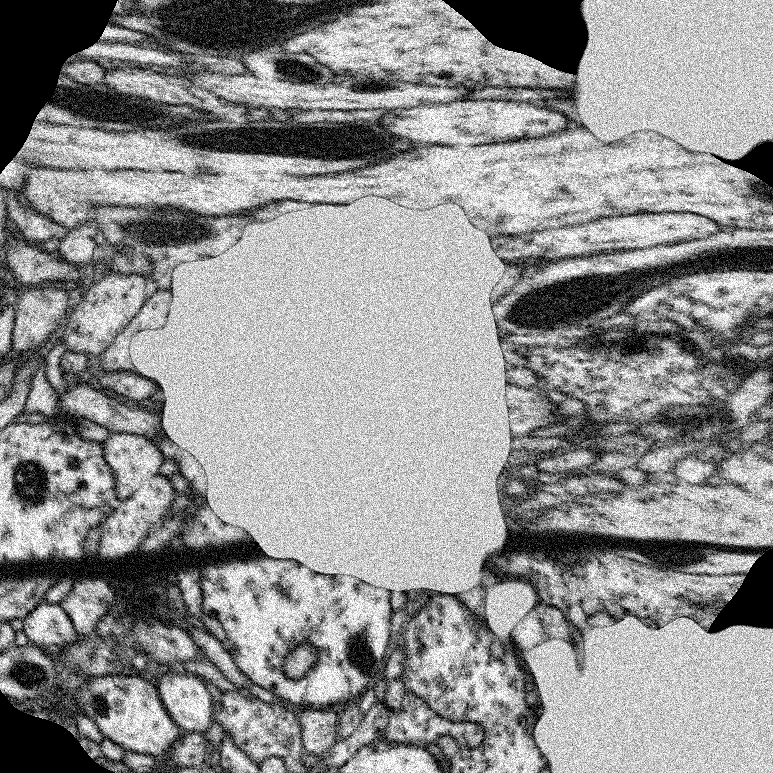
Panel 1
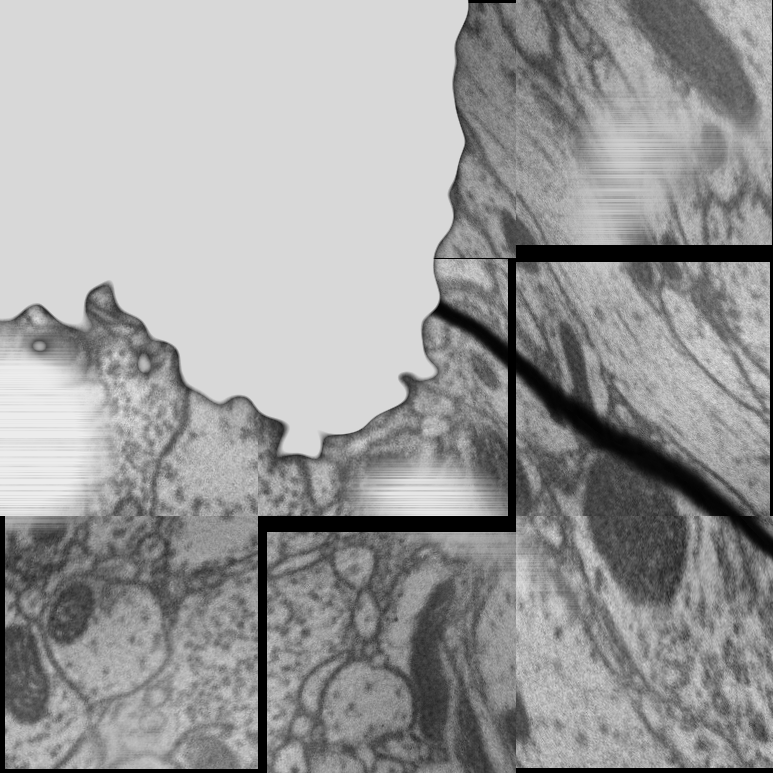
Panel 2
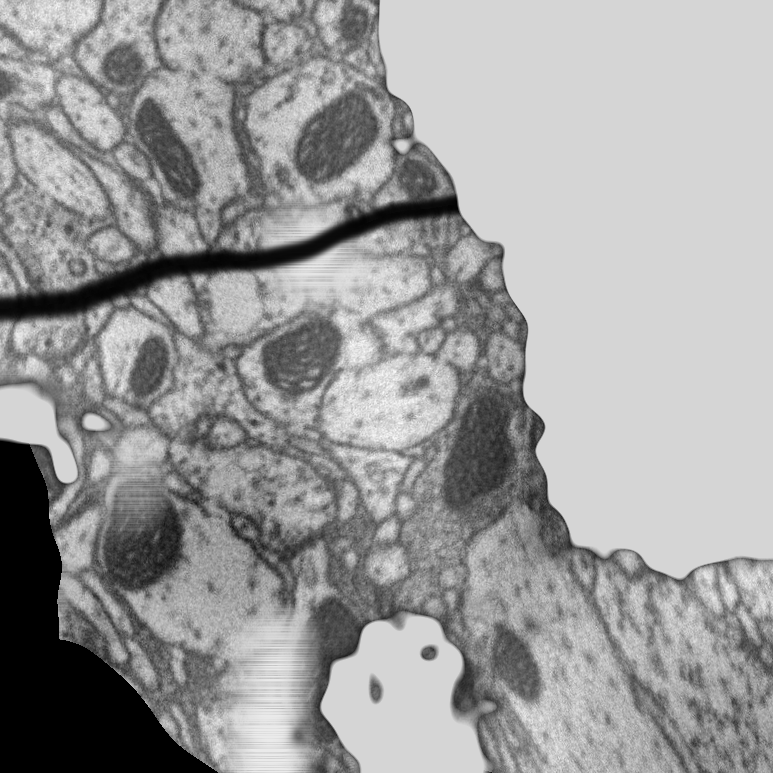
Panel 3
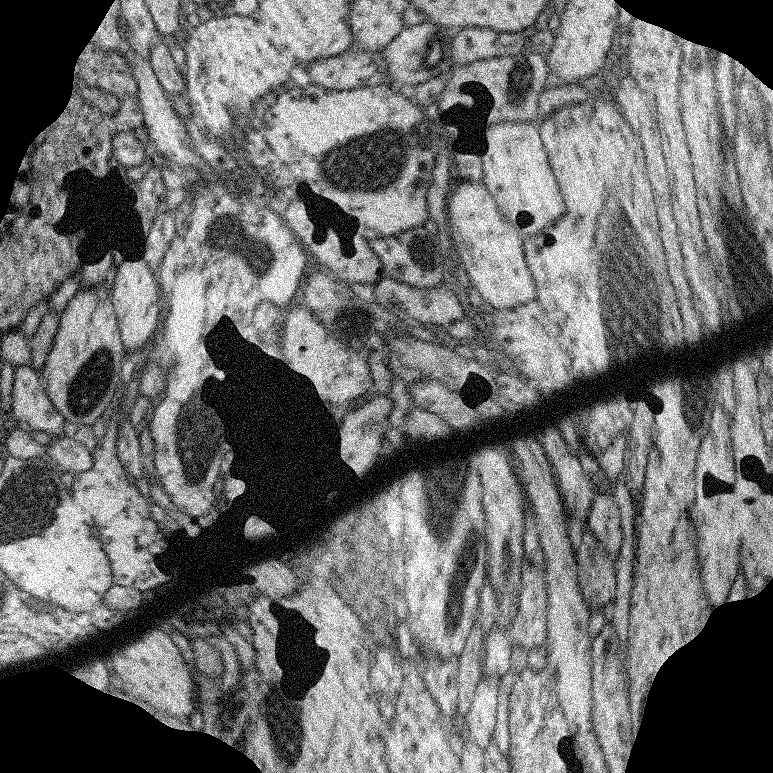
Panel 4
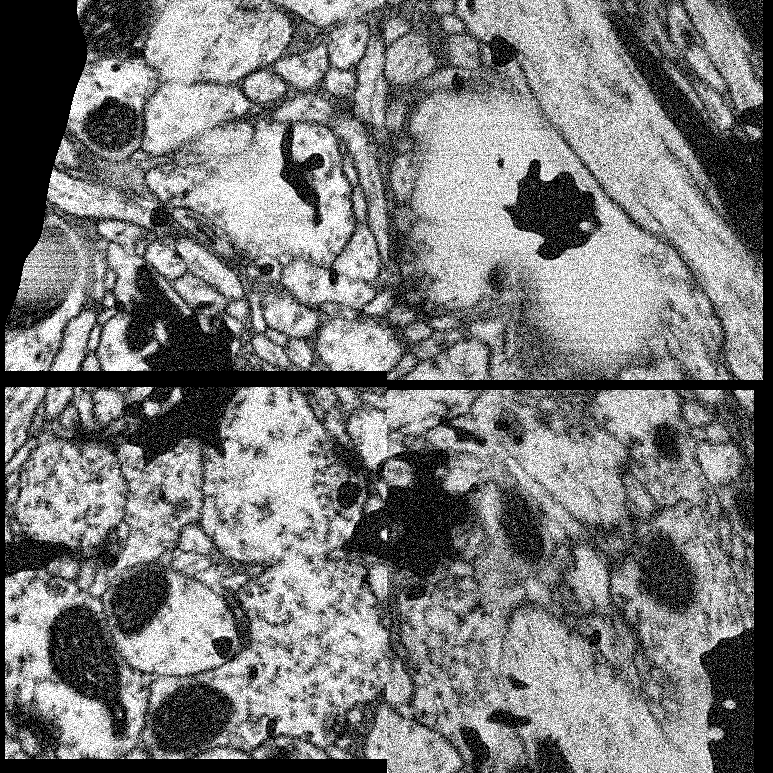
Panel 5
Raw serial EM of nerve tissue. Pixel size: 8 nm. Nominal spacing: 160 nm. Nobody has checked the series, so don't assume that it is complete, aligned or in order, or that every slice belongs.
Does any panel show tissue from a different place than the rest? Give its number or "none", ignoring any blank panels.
none

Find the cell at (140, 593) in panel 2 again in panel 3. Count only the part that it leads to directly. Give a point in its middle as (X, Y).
(187, 578)

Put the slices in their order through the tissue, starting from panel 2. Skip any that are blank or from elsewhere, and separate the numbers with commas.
2, 5, 1, 4, 3

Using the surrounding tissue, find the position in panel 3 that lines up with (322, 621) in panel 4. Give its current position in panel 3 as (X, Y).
(526, 537)

